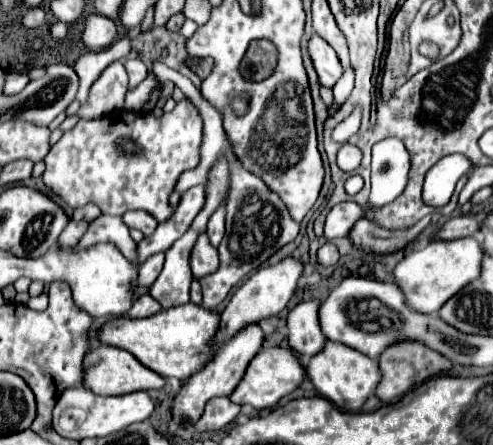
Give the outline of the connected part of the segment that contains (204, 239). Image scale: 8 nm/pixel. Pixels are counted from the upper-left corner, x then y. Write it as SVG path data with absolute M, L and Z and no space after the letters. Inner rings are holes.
M201 233L193 245L193 253L191 257L193 259L193 275L195 279L199 279L201 275L209 275L217 269L217 263L219 263L219 255L217 255L217 249L209 243L209 237L205 233Z

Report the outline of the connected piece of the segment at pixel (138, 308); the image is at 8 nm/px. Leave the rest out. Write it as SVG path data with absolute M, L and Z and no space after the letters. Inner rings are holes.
M145 293L145 295L141 295L141 297L137 297L135 299L135 303L133 303L133 307L129 309L129 317L149 317L149 315L155 315L157 311L161 311L161 305L149 295L149 293Z

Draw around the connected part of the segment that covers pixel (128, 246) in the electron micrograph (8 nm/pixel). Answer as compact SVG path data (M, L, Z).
M103 215L103 217L97 217L91 225L89 225L89 231L85 233L85 237L81 239L81 243L76 245L77 249L85 249L93 243L99 243L99 241L113 241L121 251L123 255L135 263L139 267L139 263L135 261L137 257L137 243L131 239L129 235L129 227L123 223L121 217L109 217L109 215Z

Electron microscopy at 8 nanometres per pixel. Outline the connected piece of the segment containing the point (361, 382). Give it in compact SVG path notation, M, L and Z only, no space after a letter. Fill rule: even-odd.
M327 341L325 347L311 357L311 361L305 367L309 381L313 387L331 403L335 403L339 409L345 411L361 411L361 405L369 397L369 393L375 391L381 375L377 361L361 355L359 351L353 351L351 347L345 347L335 341Z

